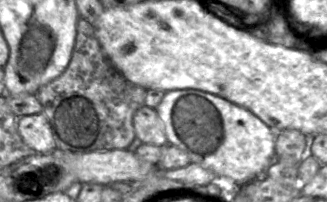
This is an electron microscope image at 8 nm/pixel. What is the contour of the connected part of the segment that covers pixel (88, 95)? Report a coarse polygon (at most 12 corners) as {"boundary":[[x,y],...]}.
{"boundary":[[77,22],[68,67],[35,95],[56,149],[126,150],[147,89]]}

